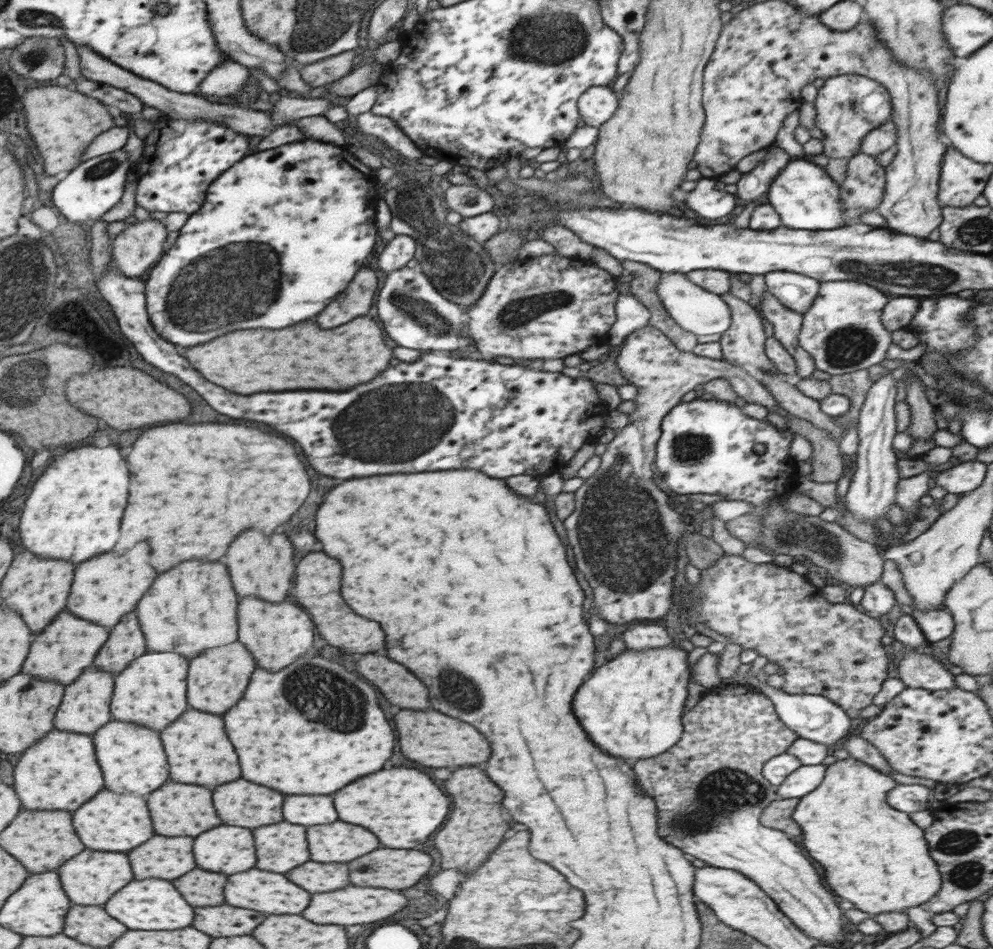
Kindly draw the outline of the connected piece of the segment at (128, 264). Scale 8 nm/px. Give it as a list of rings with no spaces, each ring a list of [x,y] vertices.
[[[146,219],[125,226],[124,230],[112,240],[113,261],[116,262],[115,266],[120,270],[119,273],[127,277],[146,274],[160,260],[164,252],[162,244],[166,242],[166,236],[168,232],[165,225],[157,219]]]

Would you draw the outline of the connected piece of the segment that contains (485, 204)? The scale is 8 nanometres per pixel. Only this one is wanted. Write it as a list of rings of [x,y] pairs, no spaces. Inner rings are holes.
[[[451,185],[441,193],[448,211],[458,212],[462,217],[490,212],[495,204],[491,195],[477,186]]]

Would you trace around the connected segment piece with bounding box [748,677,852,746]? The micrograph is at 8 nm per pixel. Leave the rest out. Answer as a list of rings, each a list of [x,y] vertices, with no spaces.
[[[762,677],[748,678],[748,683],[753,688],[757,688],[758,691],[764,693],[774,703],[780,720],[788,728],[796,732],[800,738],[832,746],[832,744],[838,744],[838,742],[844,740],[851,732],[851,718],[844,712],[841,706],[834,704],[834,702],[825,696],[782,692],[781,688],[769,685],[767,679],[763,679]]]

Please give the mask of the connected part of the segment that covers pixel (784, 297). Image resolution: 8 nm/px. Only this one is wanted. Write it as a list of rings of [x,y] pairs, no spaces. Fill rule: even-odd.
[[[776,271],[764,275],[766,286],[787,309],[803,315],[809,310],[820,288],[820,281],[797,272]]]

